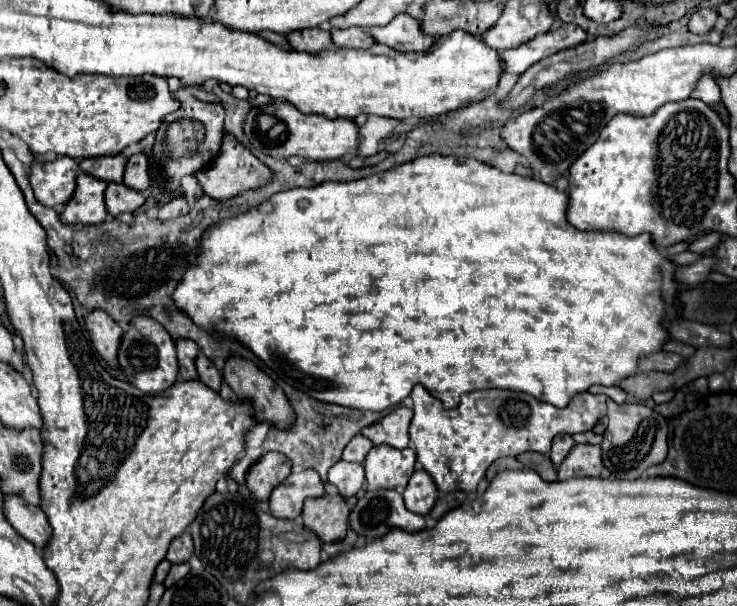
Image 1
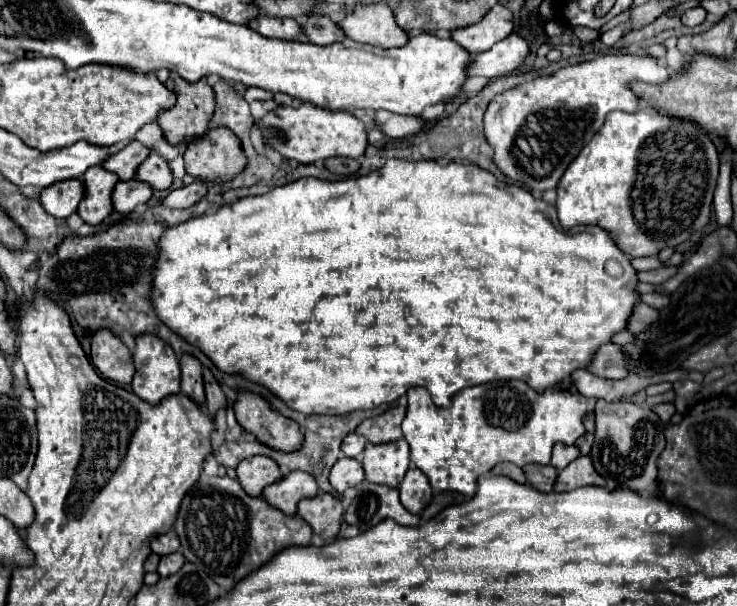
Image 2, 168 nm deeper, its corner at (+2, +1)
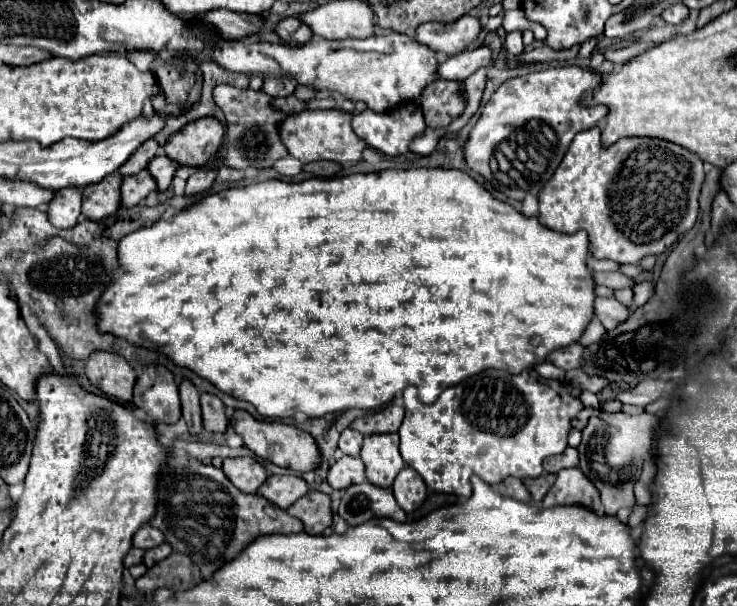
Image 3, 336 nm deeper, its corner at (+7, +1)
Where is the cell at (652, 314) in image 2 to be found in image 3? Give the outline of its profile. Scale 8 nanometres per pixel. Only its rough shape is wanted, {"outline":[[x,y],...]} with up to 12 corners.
{"outline":[[598,297],[594,313],[606,331],[626,321],[630,311],[616,299]]}

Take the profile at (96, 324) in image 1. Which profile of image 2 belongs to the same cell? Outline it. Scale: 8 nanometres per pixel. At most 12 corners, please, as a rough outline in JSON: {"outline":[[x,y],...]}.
{"outline":[[107,329],[91,337],[101,375],[131,383],[131,351]]}

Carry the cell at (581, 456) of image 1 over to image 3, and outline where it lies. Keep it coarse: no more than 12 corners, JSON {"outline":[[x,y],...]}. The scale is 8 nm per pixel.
{"outline":[[578,467],[562,469],[542,501],[582,505],[602,515],[596,487]]}

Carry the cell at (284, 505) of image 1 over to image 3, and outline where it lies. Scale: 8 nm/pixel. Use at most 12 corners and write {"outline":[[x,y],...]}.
{"outline":[[272,475],[258,495],[288,509],[308,493],[296,475]]}

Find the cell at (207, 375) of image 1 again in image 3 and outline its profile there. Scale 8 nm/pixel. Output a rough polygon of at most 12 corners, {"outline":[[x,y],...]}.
{"outline":[[210,393],[200,395],[204,429],[224,433],[224,403]]}

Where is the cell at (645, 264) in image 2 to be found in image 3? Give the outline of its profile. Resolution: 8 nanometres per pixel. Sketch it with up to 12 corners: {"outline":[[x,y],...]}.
{"outline":[[586,259],[590,271],[618,271],[618,263],[608,259]]}

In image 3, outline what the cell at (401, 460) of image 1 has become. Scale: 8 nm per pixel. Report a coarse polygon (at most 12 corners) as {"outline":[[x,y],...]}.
{"outline":[[398,433],[364,437],[368,481],[392,487],[404,469]]}

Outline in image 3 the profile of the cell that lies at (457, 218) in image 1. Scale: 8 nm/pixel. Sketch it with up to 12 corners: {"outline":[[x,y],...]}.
{"outline":[[458,169],[204,195],[98,331],[264,417],[430,405],[594,317]]}

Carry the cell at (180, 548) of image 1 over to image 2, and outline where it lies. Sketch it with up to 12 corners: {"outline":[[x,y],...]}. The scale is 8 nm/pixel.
{"outline":[[175,531],[163,533],[151,541],[157,555],[179,551]]}

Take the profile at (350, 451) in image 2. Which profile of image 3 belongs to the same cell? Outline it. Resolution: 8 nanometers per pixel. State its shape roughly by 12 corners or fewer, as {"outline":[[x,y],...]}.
{"outline":[[344,429],[338,447],[344,455],[360,455],[362,433]]}

